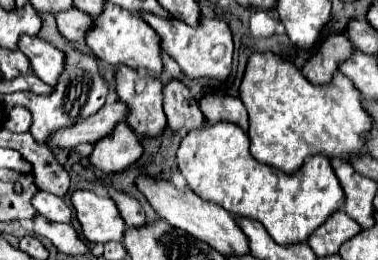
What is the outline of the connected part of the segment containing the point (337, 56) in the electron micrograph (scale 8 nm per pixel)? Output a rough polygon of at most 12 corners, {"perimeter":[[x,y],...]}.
{"perimeter":[[327,34],[303,72],[311,84],[331,84],[353,46]]}

